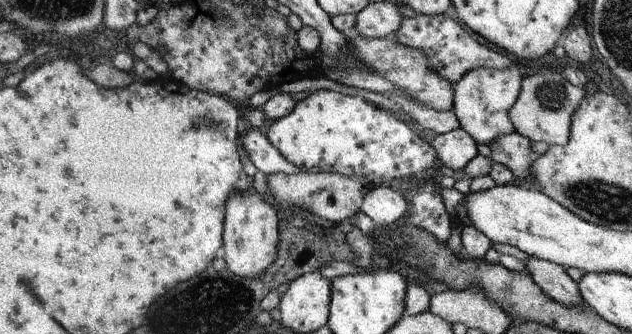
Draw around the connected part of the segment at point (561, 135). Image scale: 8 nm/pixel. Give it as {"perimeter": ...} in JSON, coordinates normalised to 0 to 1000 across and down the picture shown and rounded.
{"perimeter":[[[861,210],[826,234],[824,269],[816,308],[807,323],[805,353],[815,392],[840,425],[861,422],[867,434],[894,437],[900,425],[905,341],[924,287],[924,266],[905,254],[889,219]]]}

